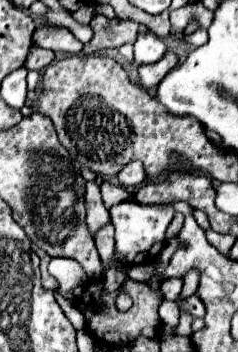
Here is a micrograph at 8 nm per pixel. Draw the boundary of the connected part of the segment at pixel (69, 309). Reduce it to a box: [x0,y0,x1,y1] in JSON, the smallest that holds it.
[55,292,85,330]

